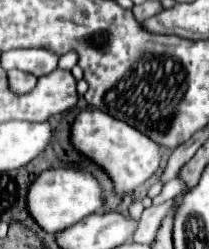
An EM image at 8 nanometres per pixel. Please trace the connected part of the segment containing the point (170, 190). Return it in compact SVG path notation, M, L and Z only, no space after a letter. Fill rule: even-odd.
M171 181L171 183L167 183L167 185L163 185L163 191L161 191L161 195L157 195L155 199L153 199L153 203L165 203L167 199L173 199L181 189L185 189L185 185L181 183L181 181Z

